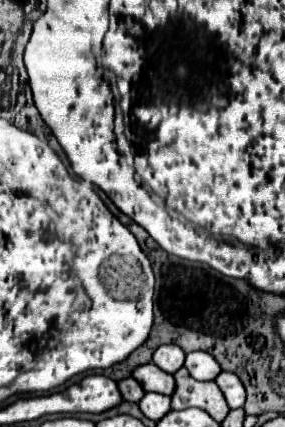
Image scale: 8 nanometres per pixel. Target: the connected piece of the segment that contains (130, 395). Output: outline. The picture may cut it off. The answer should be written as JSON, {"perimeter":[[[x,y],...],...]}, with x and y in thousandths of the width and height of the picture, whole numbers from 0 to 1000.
{"perimeter":[[[439,885],[418,895],[418,913],[432,937],[446,941],[488,941],[509,927],[509,913],[495,909],[495,899],[474,885]]]}

